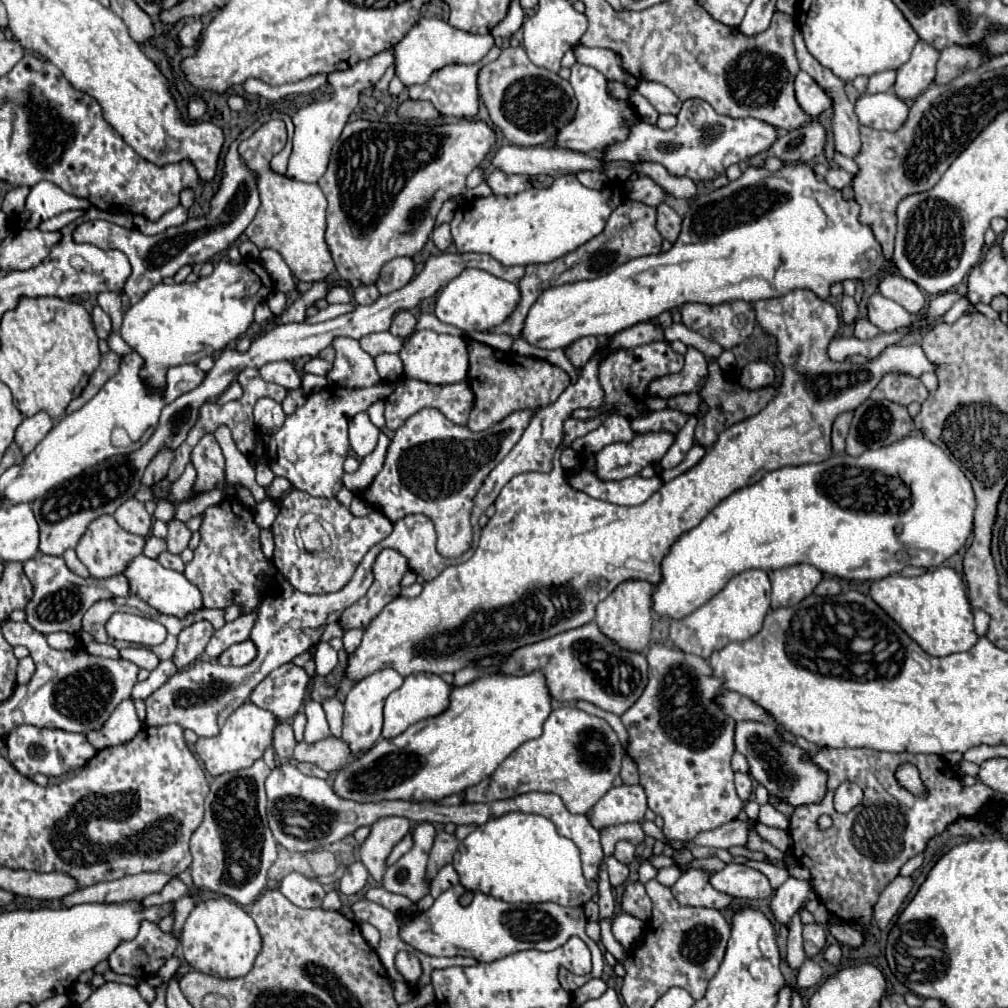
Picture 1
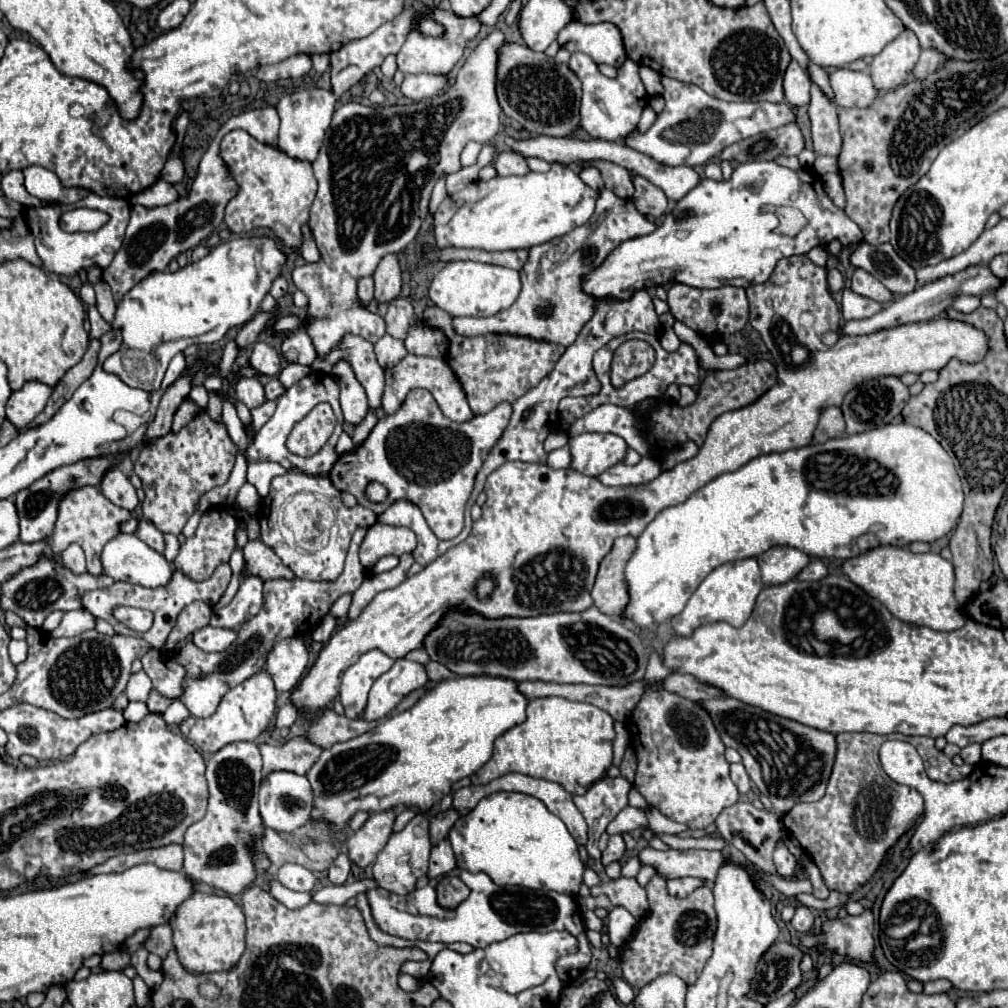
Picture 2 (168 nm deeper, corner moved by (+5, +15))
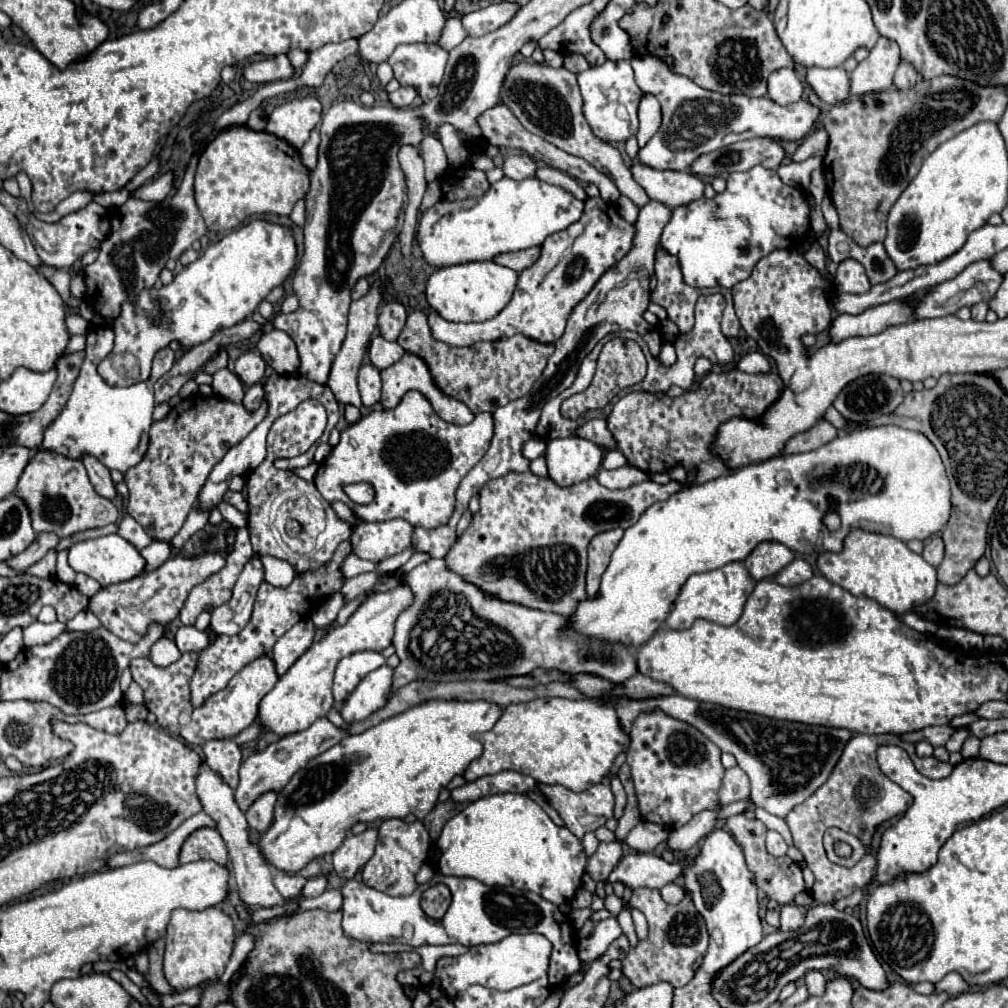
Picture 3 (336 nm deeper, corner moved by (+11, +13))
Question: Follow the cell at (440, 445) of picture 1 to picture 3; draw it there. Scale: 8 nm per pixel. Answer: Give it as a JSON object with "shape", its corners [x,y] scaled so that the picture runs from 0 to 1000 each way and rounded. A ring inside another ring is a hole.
{"shape":[[[405,388],[391,406],[367,408],[345,422],[337,430],[337,439],[317,459],[312,479],[321,497],[341,497],[359,517],[401,515],[411,523],[429,525],[444,519],[452,483],[480,453],[488,430],[486,410],[472,412],[464,422],[450,422],[437,416],[419,390]],[[343,479],[367,479],[371,483],[369,499],[353,503],[339,487]]]}

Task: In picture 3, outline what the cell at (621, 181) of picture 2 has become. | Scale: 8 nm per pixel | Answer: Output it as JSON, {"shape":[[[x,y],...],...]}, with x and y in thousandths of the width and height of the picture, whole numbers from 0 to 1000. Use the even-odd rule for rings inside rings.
{"shape":[[[494,102],[494,104],[482,108],[482,110],[472,118],[472,122],[474,122],[476,130],[478,130],[478,136],[480,136],[484,142],[488,142],[488,144],[492,144],[492,146],[518,148],[518,150],[522,150],[526,156],[530,156],[532,160],[542,162],[542,164],[546,164],[546,166],[550,166],[550,168],[556,168],[556,170],[560,170],[560,172],[571,176],[573,180],[589,182],[589,184],[595,188],[595,195],[597,195],[601,201],[611,201],[611,199],[613,199],[615,189],[611,188],[611,184],[609,184],[599,172],[591,170],[591,166],[587,166],[585,162],[581,162],[579,158],[569,156],[569,154],[563,154],[562,150],[556,150],[554,146],[548,146],[548,142],[544,142],[544,140],[536,138],[534,134],[528,134],[526,130],[522,130],[522,128],[518,126],[518,122],[508,114],[508,110],[506,110],[502,104]]]}

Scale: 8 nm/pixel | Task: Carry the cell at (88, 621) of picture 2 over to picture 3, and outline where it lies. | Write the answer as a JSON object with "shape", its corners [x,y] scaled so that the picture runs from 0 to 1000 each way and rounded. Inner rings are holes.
{"shape":[[[60,616],[54,618],[32,618],[26,624],[23,624],[23,637],[26,642],[34,642],[34,640],[44,640],[50,638],[52,634],[56,634],[60,628],[65,626],[65,620],[62,620]]]}

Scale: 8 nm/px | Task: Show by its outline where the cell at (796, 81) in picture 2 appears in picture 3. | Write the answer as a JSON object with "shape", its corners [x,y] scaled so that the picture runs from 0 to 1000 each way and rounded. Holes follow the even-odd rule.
{"shape":[[[772,68],[762,76],[762,96],[772,104],[784,104],[796,96],[798,84],[788,68]]]}

